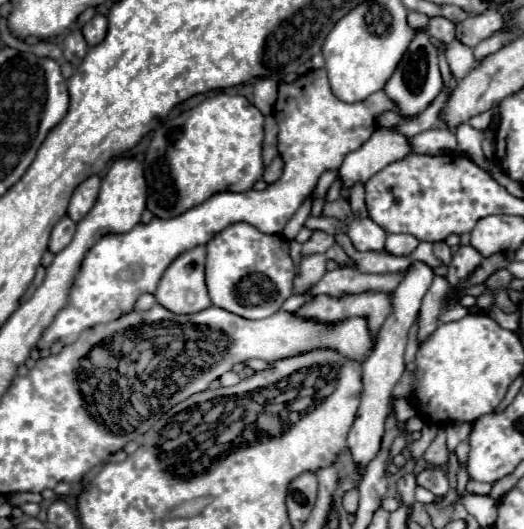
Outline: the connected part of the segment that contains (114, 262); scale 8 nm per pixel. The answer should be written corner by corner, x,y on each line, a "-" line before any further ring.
313,69
301,75
293,83
279,83
279,95
275,101
273,115
281,129
277,135
279,155
285,163
283,175
267,185
263,191
249,189
245,193
215,193
205,203
185,211
173,219
157,219
151,223
139,223
127,233
105,235
95,247
91,247
81,263
81,271
75,279
69,305
57,313
51,327
43,333
37,349
51,347
53,341
61,339
65,345
75,343
79,335
97,325
119,319
121,315
133,311
135,301
141,293
155,293
157,283
169,263
197,245
209,243
223,227
231,223
249,223
255,229
271,235
279,235
295,211
315,189
321,173
339,169
343,157
349,151
359,149
377,127
375,121
385,111
395,111
395,103
384,90
367,97
359,103
339,101
327,81
325,69

